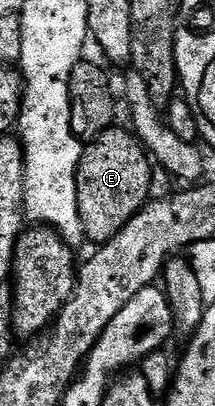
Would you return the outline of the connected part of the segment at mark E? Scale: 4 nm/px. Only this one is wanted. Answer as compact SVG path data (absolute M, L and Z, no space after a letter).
M121 125L109 127L103 135L83 146L76 189L83 233L90 243L101 245L112 241L112 237L116 237L120 229L136 217L138 210L146 206L151 198L150 186L154 183L153 170L151 156L138 136L133 130L126 128L125 131Z

